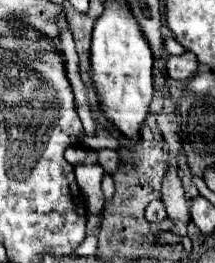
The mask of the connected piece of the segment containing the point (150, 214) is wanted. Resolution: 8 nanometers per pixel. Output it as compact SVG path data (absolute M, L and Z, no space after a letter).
M155 200L155 202L151 202L151 204L147 206L145 218L147 218L149 222L159 222L159 220L163 220L165 216L167 216L167 210L165 210L165 206L163 206L161 200Z

